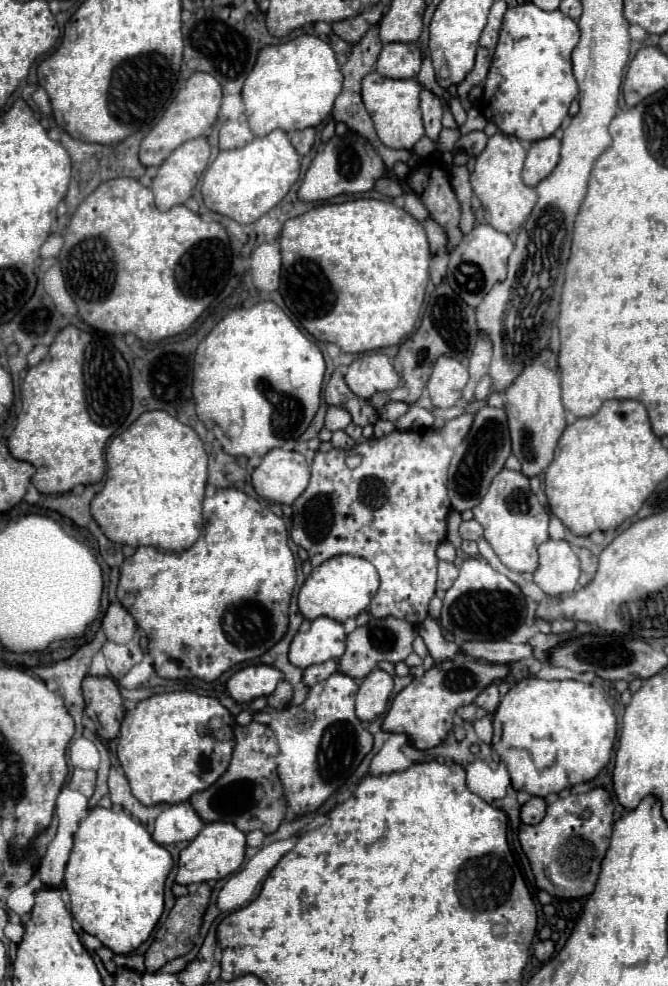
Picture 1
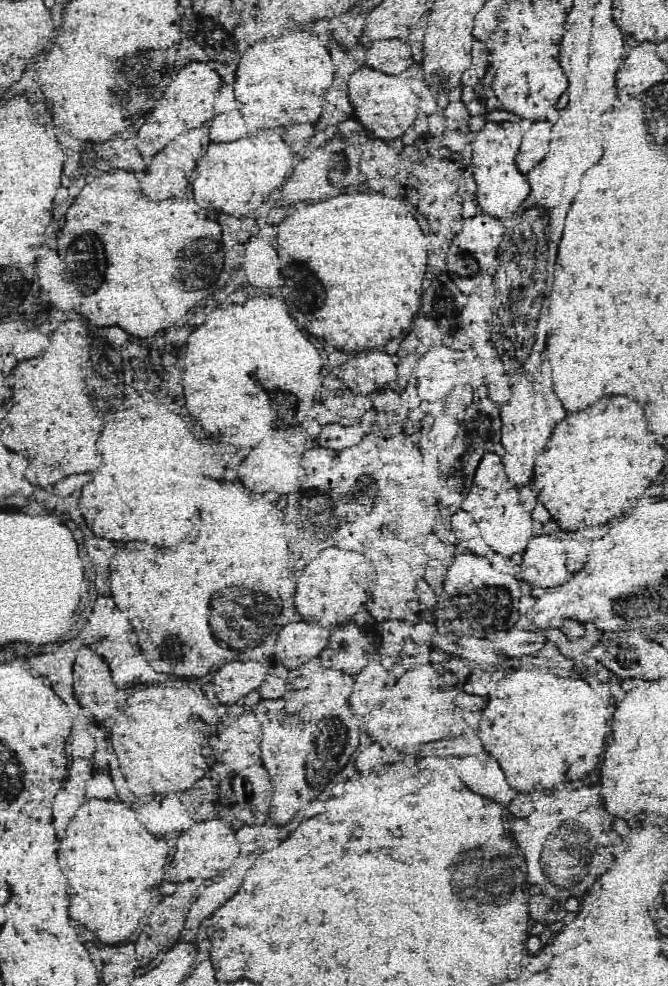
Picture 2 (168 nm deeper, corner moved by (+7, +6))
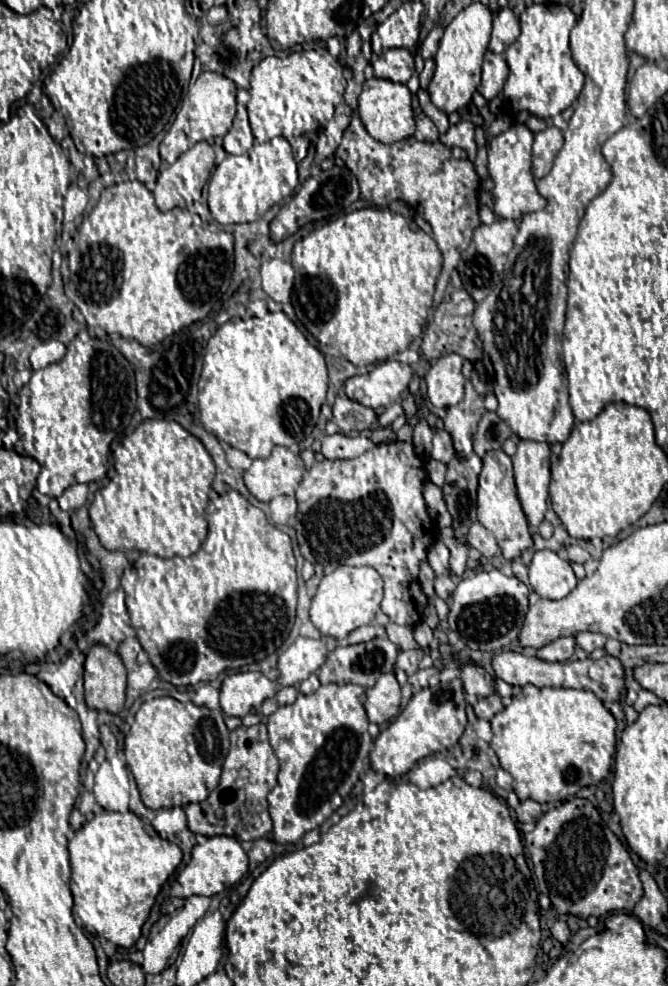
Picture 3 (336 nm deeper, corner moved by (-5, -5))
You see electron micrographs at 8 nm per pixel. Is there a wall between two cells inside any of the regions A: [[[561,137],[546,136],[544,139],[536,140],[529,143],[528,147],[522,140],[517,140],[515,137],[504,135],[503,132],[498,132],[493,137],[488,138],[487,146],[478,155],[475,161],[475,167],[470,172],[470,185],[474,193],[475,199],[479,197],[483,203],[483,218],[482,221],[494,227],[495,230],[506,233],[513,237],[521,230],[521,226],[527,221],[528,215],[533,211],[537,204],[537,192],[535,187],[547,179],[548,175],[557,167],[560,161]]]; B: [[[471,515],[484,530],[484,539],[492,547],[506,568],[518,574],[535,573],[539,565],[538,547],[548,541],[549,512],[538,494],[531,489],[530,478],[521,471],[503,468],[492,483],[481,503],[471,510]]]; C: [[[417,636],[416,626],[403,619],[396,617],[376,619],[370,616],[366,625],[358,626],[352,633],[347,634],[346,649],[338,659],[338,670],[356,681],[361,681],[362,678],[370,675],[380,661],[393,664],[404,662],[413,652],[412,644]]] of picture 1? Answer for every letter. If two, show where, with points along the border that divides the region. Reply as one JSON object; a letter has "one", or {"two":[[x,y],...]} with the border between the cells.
{"A":{"two":[[527,147],[521,177],[527,185],[534,188]]},"B":"one","C":"one"}

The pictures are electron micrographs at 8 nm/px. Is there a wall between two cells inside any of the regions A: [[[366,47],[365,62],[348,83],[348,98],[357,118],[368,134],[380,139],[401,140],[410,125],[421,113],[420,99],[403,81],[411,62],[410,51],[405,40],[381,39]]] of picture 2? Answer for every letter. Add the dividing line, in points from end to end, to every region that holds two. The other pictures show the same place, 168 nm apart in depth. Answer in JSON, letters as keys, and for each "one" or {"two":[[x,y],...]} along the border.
{"A":{"two":[[366,64],[381,72],[402,78]]}}

